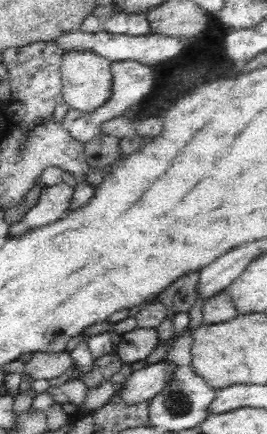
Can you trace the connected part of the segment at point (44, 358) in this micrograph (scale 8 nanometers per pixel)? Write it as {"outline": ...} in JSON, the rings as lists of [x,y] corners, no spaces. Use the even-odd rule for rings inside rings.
{"outline":[[[63,350],[59,353],[32,353],[31,359],[25,363],[23,374],[28,374],[33,379],[55,379],[66,373],[72,365],[70,352]]]}

